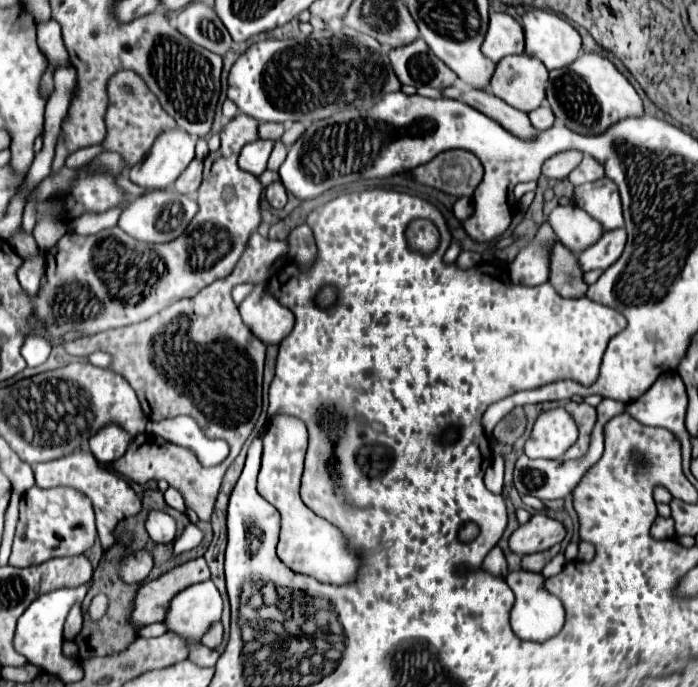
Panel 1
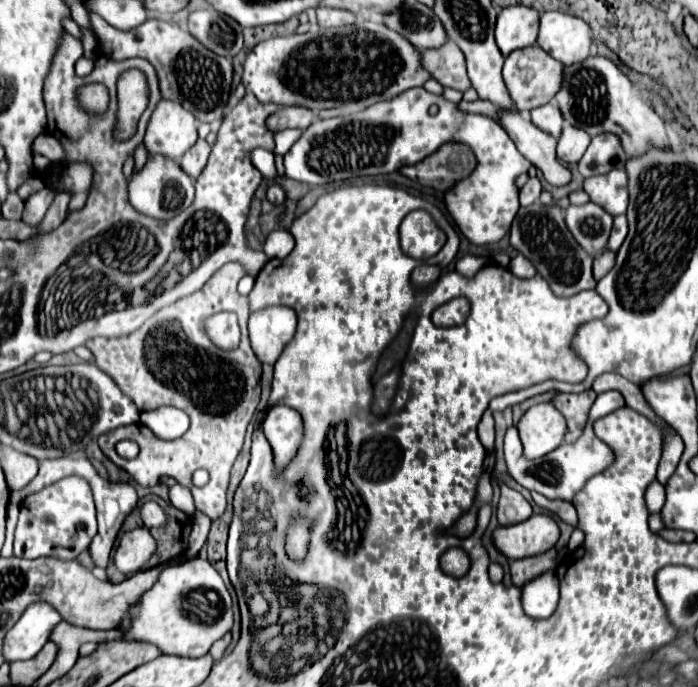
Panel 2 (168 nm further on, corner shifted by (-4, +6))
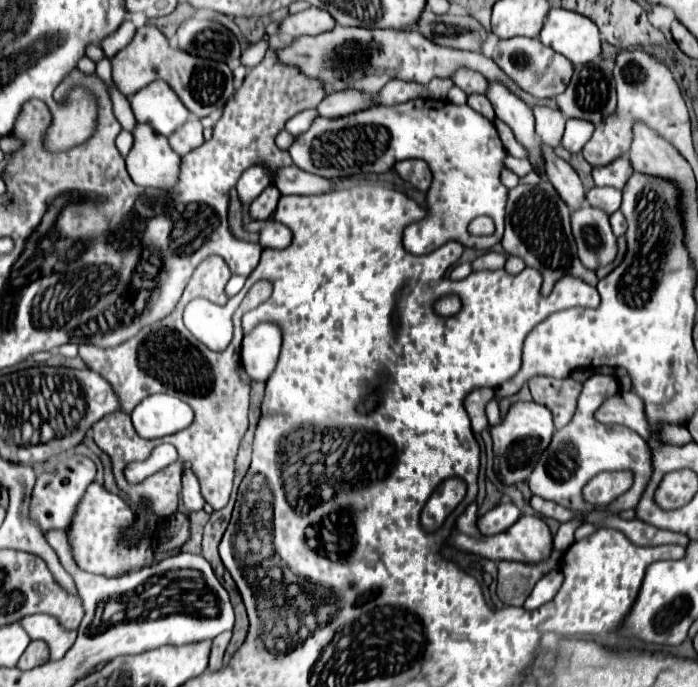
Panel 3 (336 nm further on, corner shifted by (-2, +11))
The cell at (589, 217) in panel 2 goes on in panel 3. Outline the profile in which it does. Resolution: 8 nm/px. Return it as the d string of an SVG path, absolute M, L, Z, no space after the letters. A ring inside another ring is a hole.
M582 206L572 212L572 234L576 238L582 264L594 272L608 266L618 254L618 242L612 234L608 214L598 208Z

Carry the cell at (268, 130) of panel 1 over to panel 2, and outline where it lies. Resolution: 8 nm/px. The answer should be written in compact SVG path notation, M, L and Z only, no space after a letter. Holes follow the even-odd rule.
M280 107L278 111L274 111L266 125L270 131L280 131L280 129L306 129L310 123L314 121L314 113L310 109L302 109L302 107Z

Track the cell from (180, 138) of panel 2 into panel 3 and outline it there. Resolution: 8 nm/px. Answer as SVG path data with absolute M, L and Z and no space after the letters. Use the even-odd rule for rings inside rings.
M156 80L154 84L140 88L130 98L130 104L138 122L150 124L164 136L180 128L190 118L186 106L178 100L174 90L164 80Z

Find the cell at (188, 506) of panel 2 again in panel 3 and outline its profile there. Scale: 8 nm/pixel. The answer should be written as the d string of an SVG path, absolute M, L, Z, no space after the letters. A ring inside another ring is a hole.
M186 470L182 476L182 500L184 500L184 508L188 512L196 512L204 506L204 500L200 494L200 484L192 470Z

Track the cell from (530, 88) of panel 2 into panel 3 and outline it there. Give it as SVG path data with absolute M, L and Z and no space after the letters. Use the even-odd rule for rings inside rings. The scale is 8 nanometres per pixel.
M538 38L500 40L494 48L492 60L504 70L506 76L510 76L522 90L526 90L534 98L556 98L566 90L566 84L570 84L570 76L574 72L574 66L568 58L544 46Z

